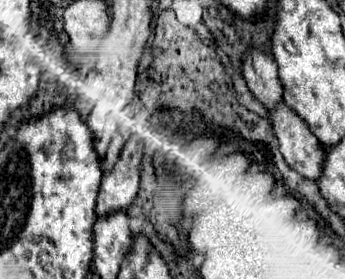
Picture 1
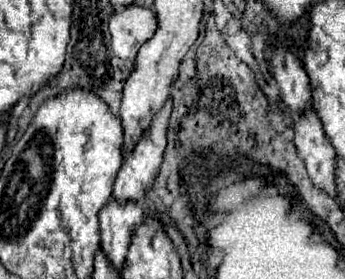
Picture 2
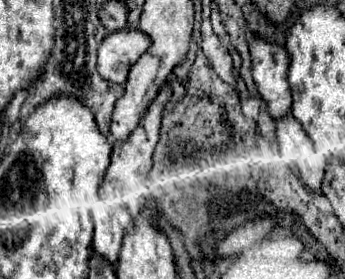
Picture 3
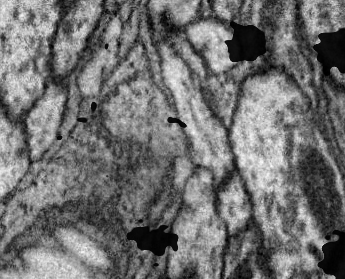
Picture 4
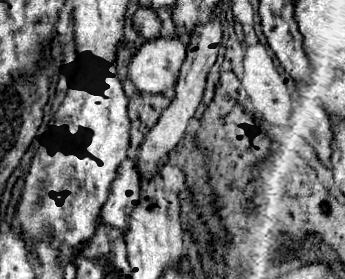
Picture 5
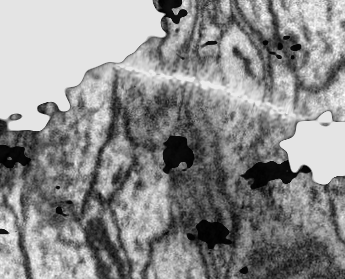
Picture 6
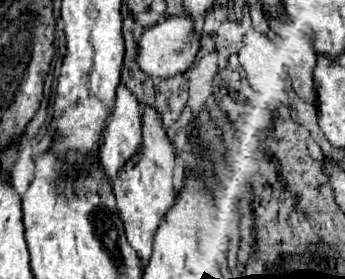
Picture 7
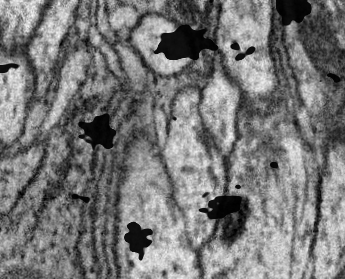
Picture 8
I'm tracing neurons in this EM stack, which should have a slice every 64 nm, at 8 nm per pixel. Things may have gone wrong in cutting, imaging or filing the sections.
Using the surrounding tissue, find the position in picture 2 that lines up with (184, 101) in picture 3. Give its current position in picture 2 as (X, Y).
(199, 80)

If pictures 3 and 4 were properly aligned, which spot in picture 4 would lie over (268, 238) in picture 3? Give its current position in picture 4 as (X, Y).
(74, 222)

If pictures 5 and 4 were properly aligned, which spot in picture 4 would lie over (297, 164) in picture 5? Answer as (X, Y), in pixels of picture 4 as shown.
(63, 152)

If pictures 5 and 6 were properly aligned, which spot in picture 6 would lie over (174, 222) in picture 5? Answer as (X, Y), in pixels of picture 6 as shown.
(166, 205)

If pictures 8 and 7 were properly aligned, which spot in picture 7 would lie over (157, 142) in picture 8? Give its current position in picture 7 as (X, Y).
(182, 146)

